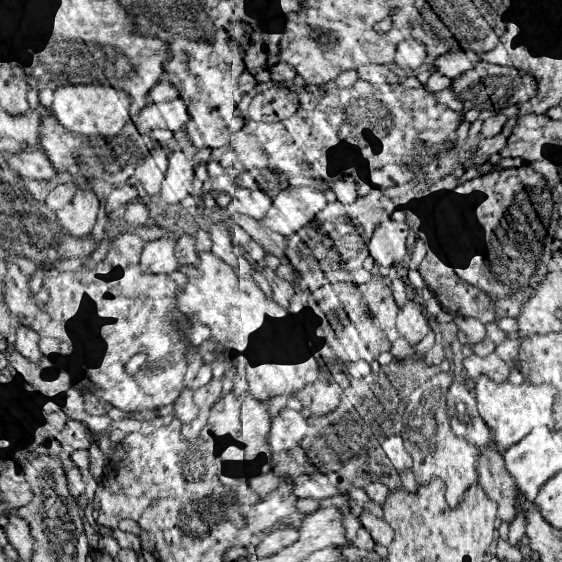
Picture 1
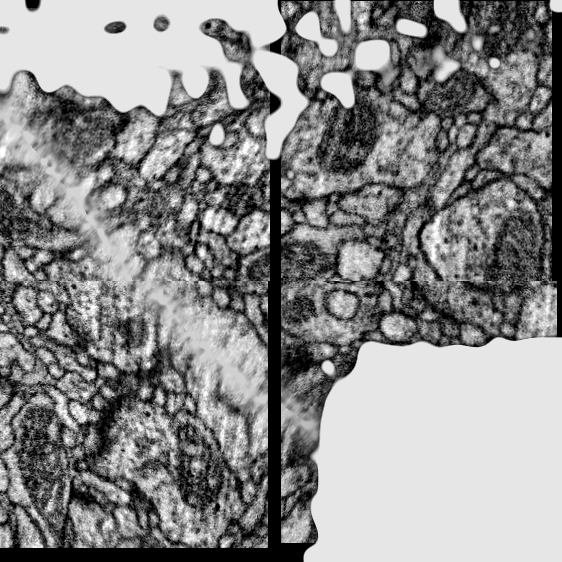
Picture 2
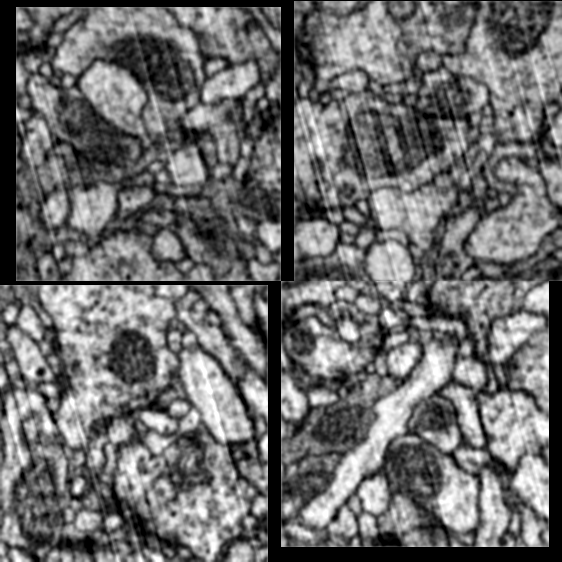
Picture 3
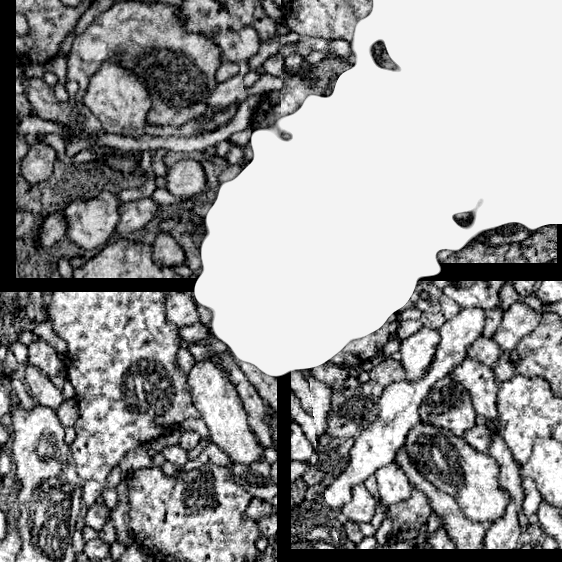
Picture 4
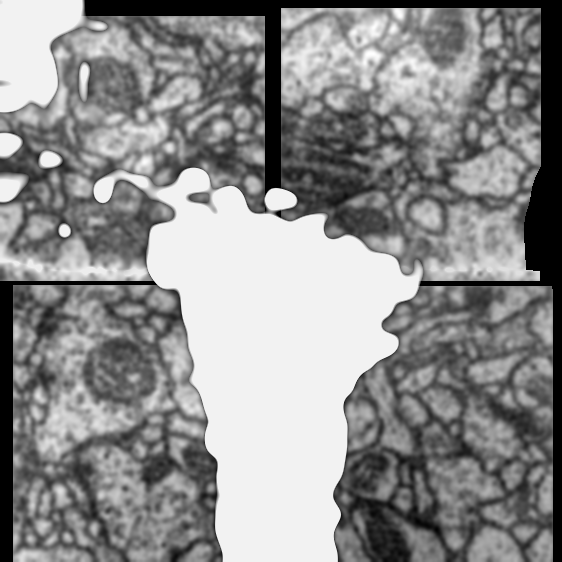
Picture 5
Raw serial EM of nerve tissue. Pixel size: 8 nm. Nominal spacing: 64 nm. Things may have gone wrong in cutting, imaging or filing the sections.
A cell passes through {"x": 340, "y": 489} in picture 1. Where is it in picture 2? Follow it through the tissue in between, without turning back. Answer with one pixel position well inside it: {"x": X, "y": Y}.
{"x": 290, "y": 481}

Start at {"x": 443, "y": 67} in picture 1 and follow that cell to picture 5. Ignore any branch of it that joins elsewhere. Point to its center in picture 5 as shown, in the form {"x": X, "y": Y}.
{"x": 346, "y": 100}

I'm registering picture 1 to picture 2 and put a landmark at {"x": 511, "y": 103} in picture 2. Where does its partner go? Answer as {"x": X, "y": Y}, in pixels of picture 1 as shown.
{"x": 542, "y": 97}

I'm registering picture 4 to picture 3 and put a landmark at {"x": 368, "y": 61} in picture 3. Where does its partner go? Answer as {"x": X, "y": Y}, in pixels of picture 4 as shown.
{"x": 345, "y": 23}

